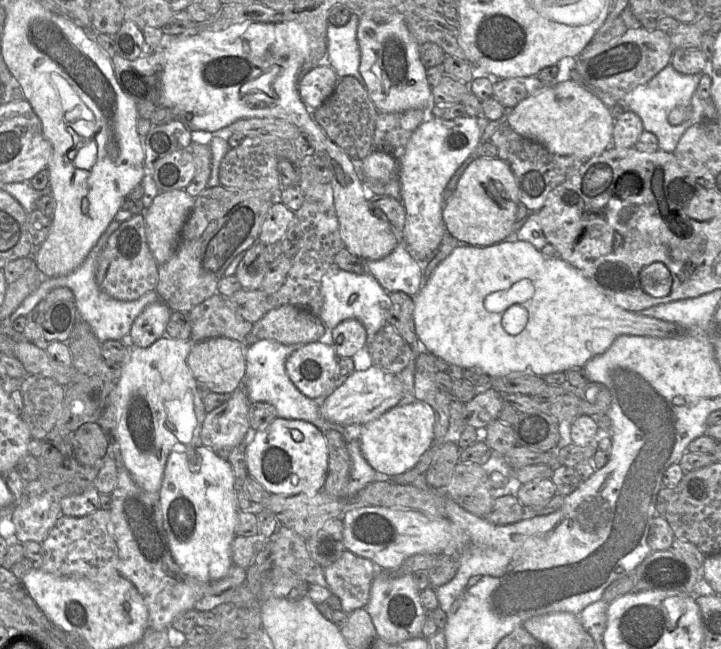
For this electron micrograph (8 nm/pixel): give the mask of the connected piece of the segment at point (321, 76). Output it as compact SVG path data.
M326 62L318 64L300 77L300 98L311 111L314 111L331 96L338 80L336 72Z

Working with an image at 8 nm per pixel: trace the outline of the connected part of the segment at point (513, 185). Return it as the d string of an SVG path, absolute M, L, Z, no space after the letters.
M478 157L466 168L453 194L444 203L446 232L461 243L493 245L511 234L520 203L518 186L509 165L499 158Z

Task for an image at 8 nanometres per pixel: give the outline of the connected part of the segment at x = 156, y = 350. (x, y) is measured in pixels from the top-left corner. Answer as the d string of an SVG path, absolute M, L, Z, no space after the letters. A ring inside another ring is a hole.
M167 335L145 348L135 346L128 338L122 342L126 345L126 355L121 362L116 383L117 433L122 462L139 487L159 493L166 461L173 446L184 444L186 451L195 455L194 447L202 444L200 433L207 412L198 382L187 363L192 346L190 341L173 339Z

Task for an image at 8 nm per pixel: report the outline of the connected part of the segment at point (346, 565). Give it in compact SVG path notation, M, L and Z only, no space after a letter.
M345 549L334 563L325 567L323 571L329 589L340 599L342 611L350 614L358 608L365 608L370 598L371 585L377 571L377 567L371 560Z

